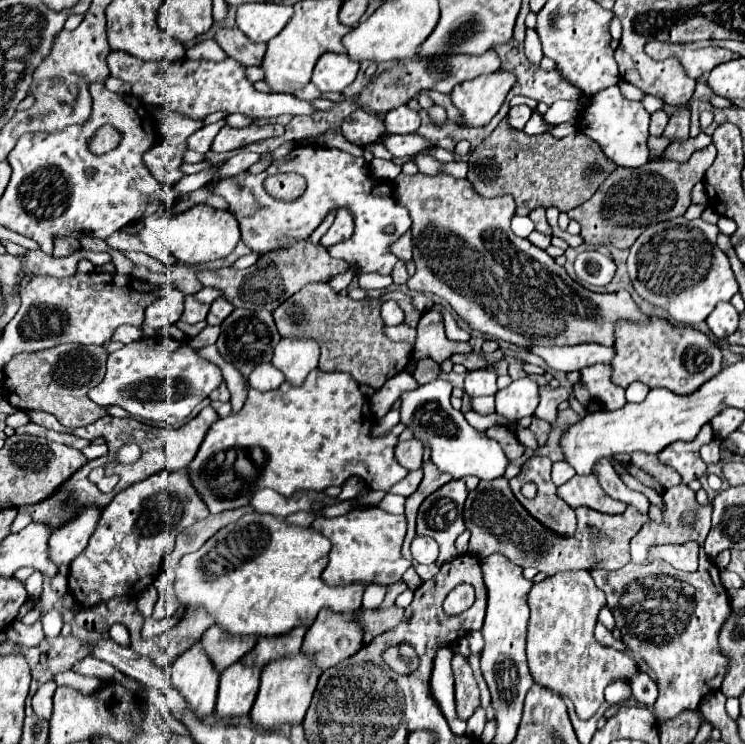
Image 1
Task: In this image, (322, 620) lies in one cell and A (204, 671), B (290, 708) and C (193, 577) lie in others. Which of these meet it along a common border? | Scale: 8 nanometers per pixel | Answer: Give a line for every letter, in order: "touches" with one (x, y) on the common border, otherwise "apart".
A: apart
B: touches (311, 660)
C: touches (332, 610)

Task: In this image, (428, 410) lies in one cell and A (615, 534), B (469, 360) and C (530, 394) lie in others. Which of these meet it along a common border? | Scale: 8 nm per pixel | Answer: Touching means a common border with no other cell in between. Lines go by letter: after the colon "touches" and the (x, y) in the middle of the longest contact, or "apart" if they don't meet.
A: touches (491, 479)
B: apart
C: apart

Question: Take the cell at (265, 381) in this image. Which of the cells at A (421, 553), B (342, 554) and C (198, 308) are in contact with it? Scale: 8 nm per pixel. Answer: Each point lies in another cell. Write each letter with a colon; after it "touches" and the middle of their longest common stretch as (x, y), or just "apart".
A: apart
B: apart
C: apart

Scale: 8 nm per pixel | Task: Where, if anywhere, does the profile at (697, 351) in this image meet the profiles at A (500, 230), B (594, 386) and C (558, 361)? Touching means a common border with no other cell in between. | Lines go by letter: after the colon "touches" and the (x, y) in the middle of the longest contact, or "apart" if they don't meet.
A: touches (627, 321)
B: touches (612, 379)
C: touches (614, 355)

